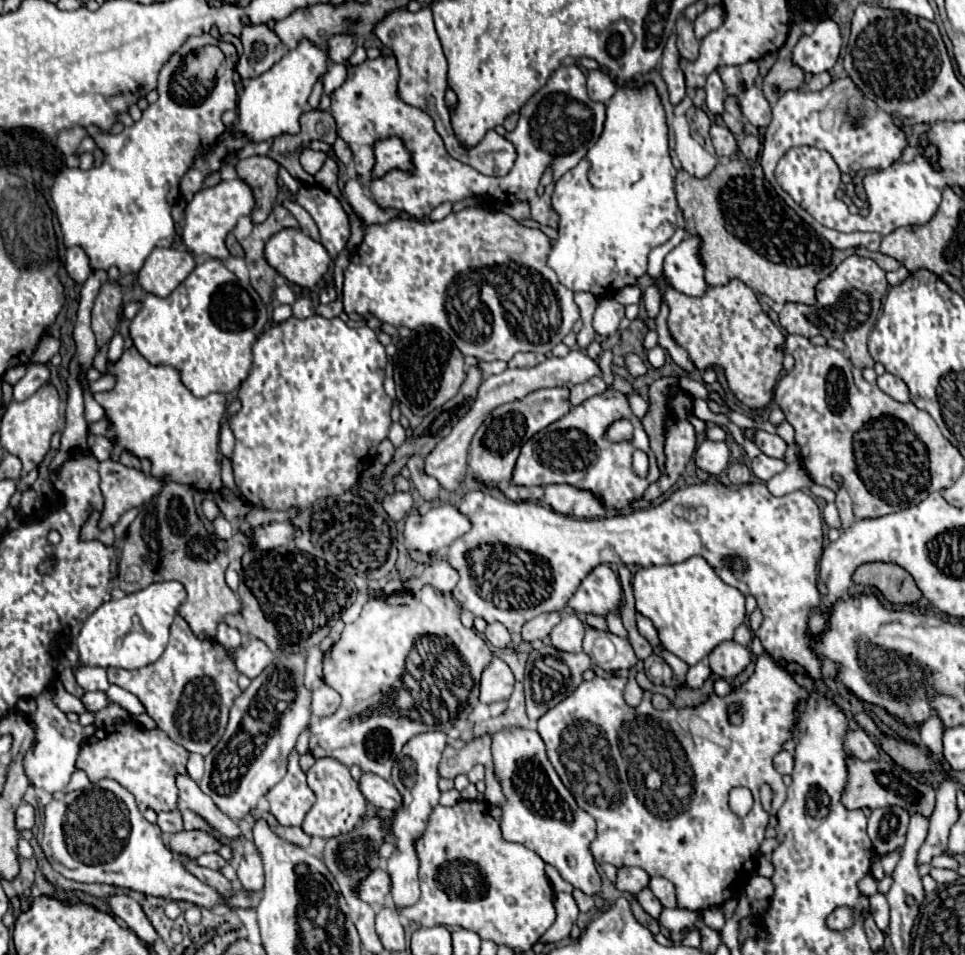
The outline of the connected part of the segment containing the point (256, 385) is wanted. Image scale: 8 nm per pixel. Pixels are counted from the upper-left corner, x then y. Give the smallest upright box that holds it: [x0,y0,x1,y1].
[230,314,392,510]

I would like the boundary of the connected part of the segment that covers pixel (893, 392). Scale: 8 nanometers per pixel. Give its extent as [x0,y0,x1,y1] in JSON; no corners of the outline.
[878,374,910,402]

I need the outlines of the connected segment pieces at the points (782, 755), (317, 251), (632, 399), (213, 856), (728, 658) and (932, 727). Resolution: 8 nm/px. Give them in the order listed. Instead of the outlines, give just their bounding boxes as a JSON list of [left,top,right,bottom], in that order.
[[774,750,794,774],[266,228,332,288],[626,394,648,418],[198,852,226,870],[708,640,750,678],[920,714,942,762]]

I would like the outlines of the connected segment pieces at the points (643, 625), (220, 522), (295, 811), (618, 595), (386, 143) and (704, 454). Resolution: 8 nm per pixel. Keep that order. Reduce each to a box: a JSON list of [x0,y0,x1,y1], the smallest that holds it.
[[636,614,662,648],[212,516,232,540],[266,750,316,826],[568,566,622,616],[372,138,414,178],[694,440,730,474]]

